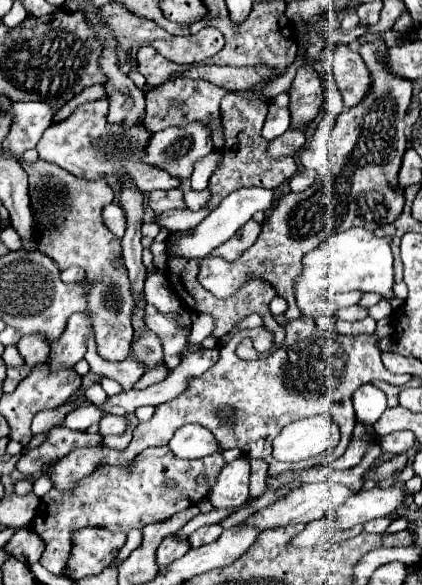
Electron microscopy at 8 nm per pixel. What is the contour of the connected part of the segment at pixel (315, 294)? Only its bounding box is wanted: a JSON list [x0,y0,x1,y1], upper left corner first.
[295,227,403,319]

